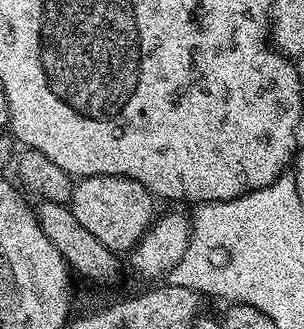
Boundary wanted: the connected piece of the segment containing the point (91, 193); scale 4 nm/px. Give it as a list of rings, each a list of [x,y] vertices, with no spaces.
[[[101,175],[74,182],[69,208],[85,231],[89,231],[116,255],[123,255],[134,249],[151,228],[151,222],[157,216],[155,204],[156,198],[145,187],[141,187],[141,183],[128,177]]]

